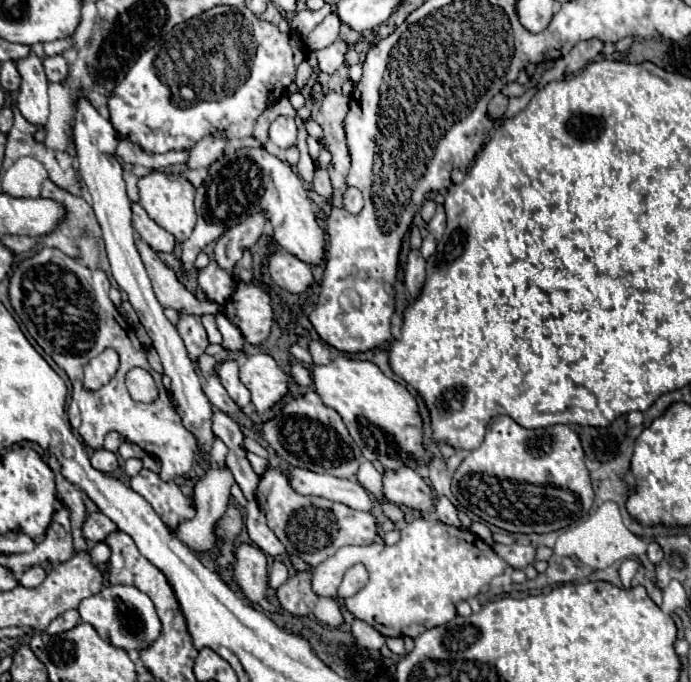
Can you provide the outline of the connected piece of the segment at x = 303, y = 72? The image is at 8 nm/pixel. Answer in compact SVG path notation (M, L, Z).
M302 61L302 63L298 65L298 69L296 69L296 77L294 77L294 81L288 85L288 93L296 93L298 89L302 89L302 87L308 83L308 79L310 79L312 73L314 73L312 67L310 67L306 61Z

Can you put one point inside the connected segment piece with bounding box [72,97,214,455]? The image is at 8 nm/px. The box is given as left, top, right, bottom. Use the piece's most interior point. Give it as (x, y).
(94, 137)

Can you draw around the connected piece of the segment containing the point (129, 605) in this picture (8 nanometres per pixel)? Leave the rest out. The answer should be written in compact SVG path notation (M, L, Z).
M106 585L98 595L84 599L78 611L82 621L90 623L104 641L124 651L148 649L160 637L160 631L162 631L160 619L156 615L156 609L150 597L138 591L136 587L128 587L128 585Z

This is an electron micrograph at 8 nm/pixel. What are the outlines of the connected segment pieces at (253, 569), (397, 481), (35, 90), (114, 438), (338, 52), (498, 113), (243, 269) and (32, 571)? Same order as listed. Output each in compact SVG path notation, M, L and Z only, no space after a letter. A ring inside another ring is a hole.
M240 543L236 551L236 565L232 579L250 603L258 603L262 609L268 611L266 601L268 571L266 571L266 555L260 547L254 547L252 543Z
M402 467L402 471L396 473L386 471L384 493L384 497L396 505L406 505L422 513L430 513L434 509L430 485L426 485L426 481L410 467Z
M28 55L26 59L16 61L22 75L22 87L16 99L16 105L22 117L36 125L44 127L48 119L48 79L38 55Z
M110 431L110 433L106 435L106 441L104 441L104 449L118 453L118 447L120 447L120 443L122 443L122 441L124 441L124 437L122 437L118 431Z
M338 39L338 41L334 41L330 47L318 51L316 55L318 55L320 71L322 71L322 73L334 73L334 71L344 63L346 51L348 51L348 45L346 45L342 39Z
M502 93L494 95L494 97L490 99L490 103L488 103L488 117L492 117L492 119L502 117L504 111L506 111L506 107L508 107L508 97L504 97Z
M246 249L242 259L234 265L232 269L232 277L236 281L242 281L242 283L252 283L252 277L254 277L254 265L252 265L252 253Z
M30 567L28 571L24 571L24 575L20 577L18 583L22 587L38 587L44 581L44 577L46 577L46 573L42 567Z

